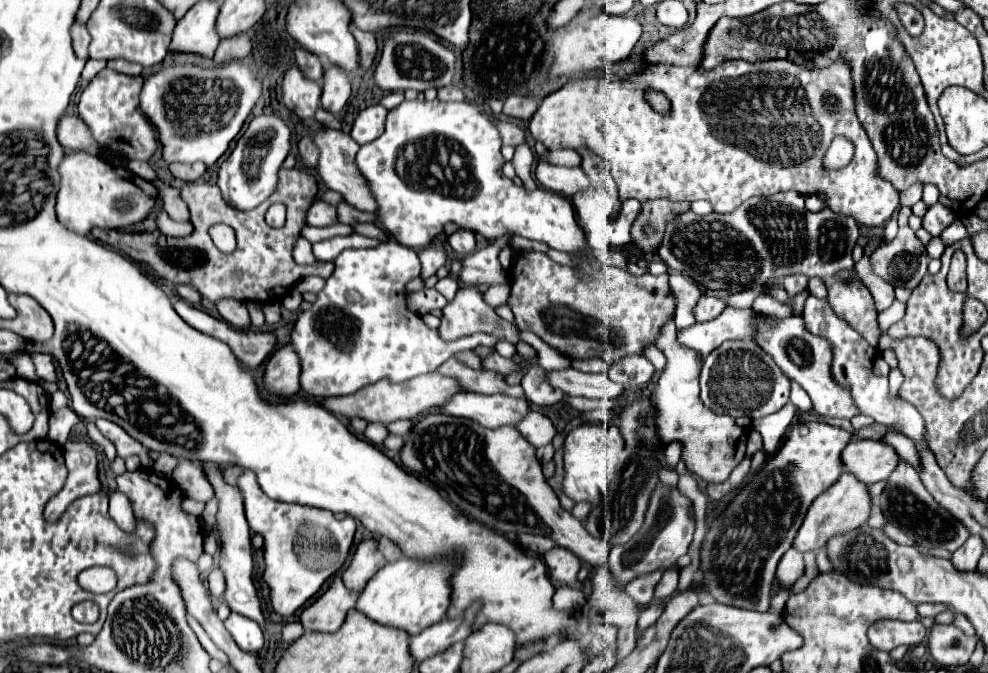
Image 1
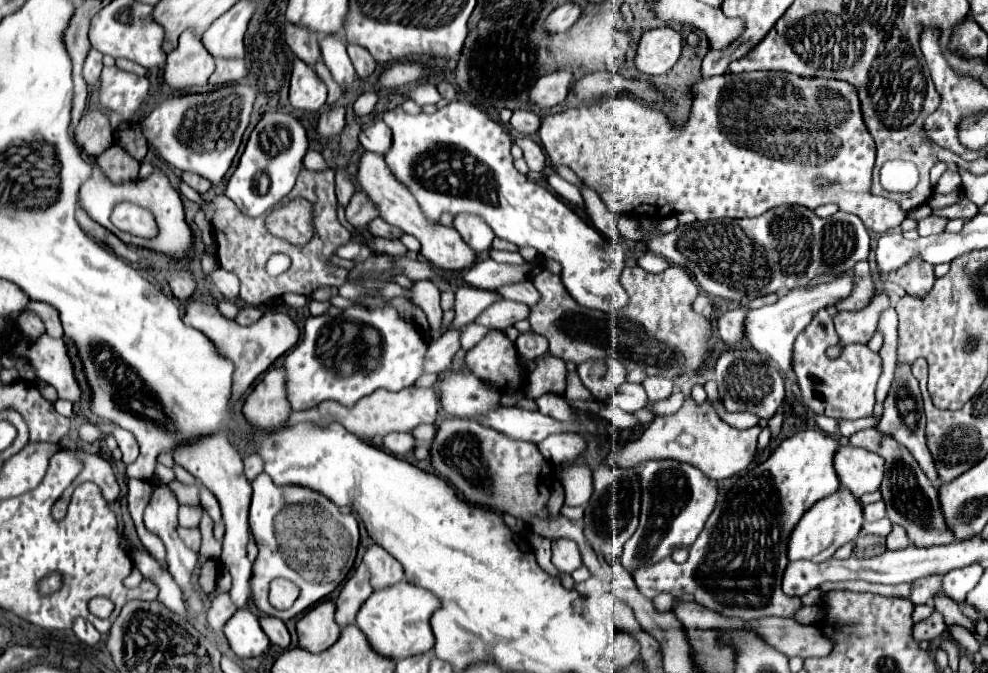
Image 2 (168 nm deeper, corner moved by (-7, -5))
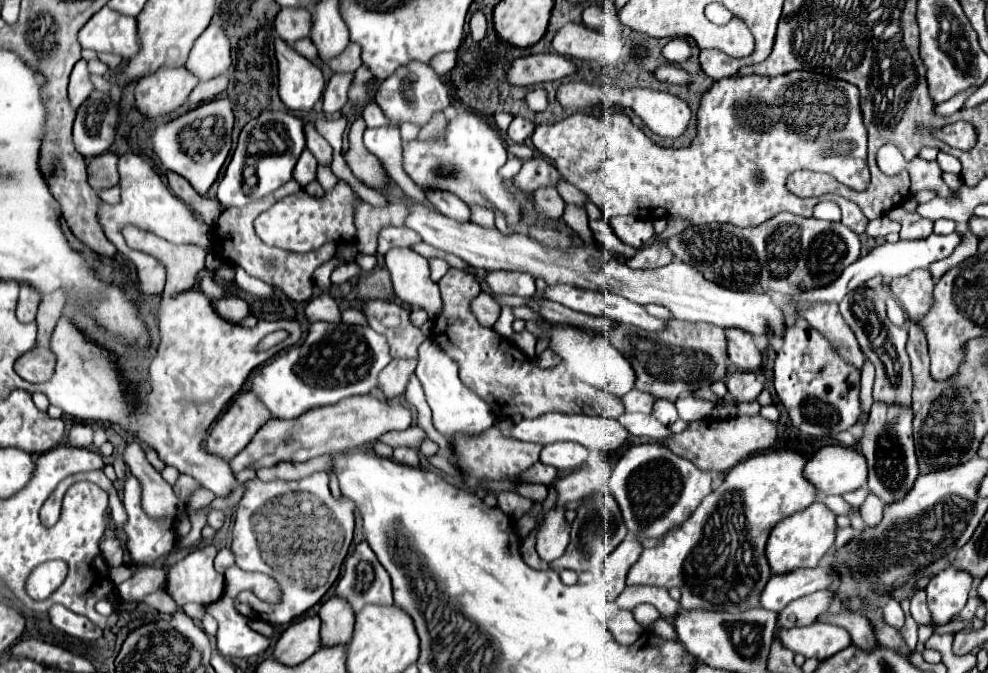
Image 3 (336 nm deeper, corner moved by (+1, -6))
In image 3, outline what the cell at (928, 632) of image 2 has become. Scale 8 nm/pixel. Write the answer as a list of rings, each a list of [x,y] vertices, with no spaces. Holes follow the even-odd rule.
[[[917,592],[913,598],[911,598],[911,616],[913,620],[917,622],[917,626],[931,626],[933,620],[931,620],[931,612],[925,604],[925,592]]]

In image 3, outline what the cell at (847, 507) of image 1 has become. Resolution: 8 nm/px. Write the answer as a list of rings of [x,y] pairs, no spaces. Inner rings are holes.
[[[815,502],[811,504],[811,508],[805,508],[803,512],[797,512],[787,520],[781,520],[773,528],[767,542],[767,560],[773,574],[791,572],[801,566],[807,566],[807,568],[817,566],[823,560],[823,556],[829,552],[829,548],[835,544],[835,534],[837,534],[835,518],[837,518],[835,512],[831,512],[825,504]]]

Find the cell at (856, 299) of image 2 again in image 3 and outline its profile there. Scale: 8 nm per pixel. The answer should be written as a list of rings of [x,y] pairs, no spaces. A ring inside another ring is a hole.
[[[861,286],[855,292],[849,292],[843,302],[839,304],[839,312],[847,326],[855,332],[855,338],[861,346],[861,352],[875,364],[875,386],[873,386],[873,400],[885,402],[885,404],[895,404],[909,408],[911,406],[911,368],[909,368],[909,358],[905,352],[905,342],[907,342],[907,330],[897,328],[887,320],[885,314],[885,302],[883,298],[867,288]]]

